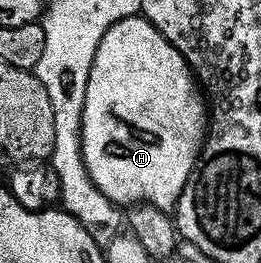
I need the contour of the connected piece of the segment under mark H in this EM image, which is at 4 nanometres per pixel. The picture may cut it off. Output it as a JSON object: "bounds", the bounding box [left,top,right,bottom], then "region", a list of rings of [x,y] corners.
{"bounds":[81,18,207,210],"region":[[[147,18],[119,19],[95,51],[83,103],[81,155],[95,187],[118,207],[154,205],[172,210],[197,165],[206,136],[207,101],[181,52]]]}

